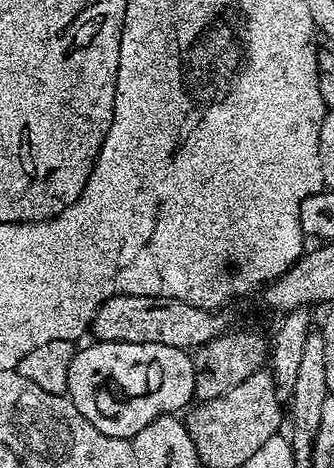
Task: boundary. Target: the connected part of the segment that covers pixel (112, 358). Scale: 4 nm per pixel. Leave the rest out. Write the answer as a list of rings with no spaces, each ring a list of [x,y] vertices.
[[[93,340],[91,344],[86,346],[85,349],[80,347],[76,350],[74,363],[70,363],[70,383],[68,384],[66,395],[72,400],[74,407],[78,407],[78,411],[82,416],[90,423],[94,423],[94,427],[98,427],[98,431],[102,435],[130,439],[134,435],[138,435],[138,431],[142,431],[142,427],[146,427],[146,423],[154,423],[154,419],[158,419],[159,417],[179,414],[193,404],[196,396],[196,392],[194,391],[194,367],[192,366],[191,356],[185,350],[178,347],[166,347],[162,343],[122,343],[121,341]]]

